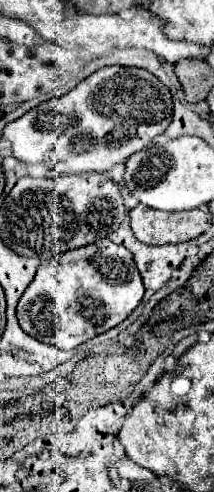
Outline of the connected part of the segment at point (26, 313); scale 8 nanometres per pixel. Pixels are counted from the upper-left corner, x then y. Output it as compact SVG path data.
M103 238L95 244L63 252L51 258L47 266L39 266L17 304L17 320L39 342L73 350L121 324L139 306L143 292L145 288L131 252Z

